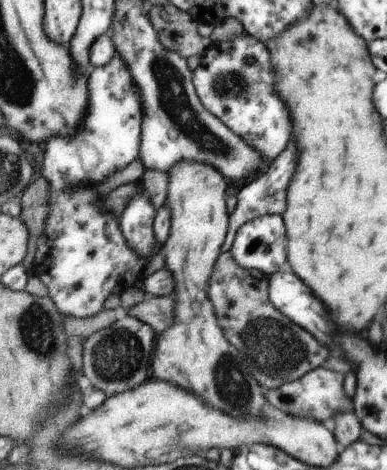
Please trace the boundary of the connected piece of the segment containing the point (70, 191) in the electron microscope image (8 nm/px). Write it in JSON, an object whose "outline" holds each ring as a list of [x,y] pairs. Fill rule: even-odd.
{"outline":[[[114,54],[104,66],[93,67],[88,71],[90,80],[90,112],[86,112],[86,120],[82,120],[82,128],[74,132],[74,136],[58,136],[58,140],[50,140],[44,148],[44,160],[40,166],[40,176],[46,178],[50,200],[48,216],[42,228],[40,238],[36,240],[36,252],[30,273],[36,276],[47,288],[47,295],[57,305],[63,317],[90,318],[100,312],[104,300],[109,294],[119,295],[122,290],[130,288],[141,279],[141,273],[150,258],[161,252],[154,245],[154,252],[148,258],[142,258],[128,248],[122,238],[121,227],[110,212],[100,208],[100,194],[92,192],[88,184],[100,182],[106,176],[122,170],[128,162],[132,162],[138,154],[138,142],[141,138],[143,123],[143,105],[141,89],[134,84],[133,76],[125,60]]]}

